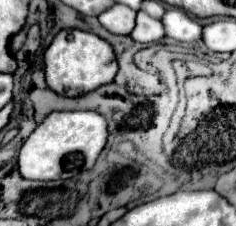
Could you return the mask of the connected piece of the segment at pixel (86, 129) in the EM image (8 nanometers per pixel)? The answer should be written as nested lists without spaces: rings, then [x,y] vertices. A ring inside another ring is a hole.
[[[54,111],[24,141],[24,145],[20,149],[20,155],[18,155],[20,175],[24,179],[40,179],[40,181],[76,177],[80,171],[92,169],[96,165],[96,159],[102,153],[102,149],[106,145],[106,139],[108,139],[108,123],[100,113],[96,113],[96,111]]]

